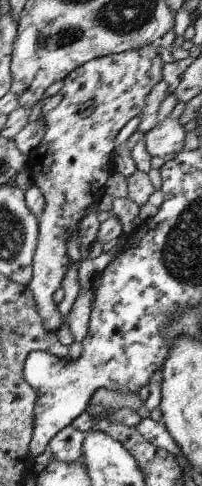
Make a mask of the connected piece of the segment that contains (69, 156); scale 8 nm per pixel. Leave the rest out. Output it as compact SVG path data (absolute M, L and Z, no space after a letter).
M149 46L89 60L67 75L64 86L56 95L44 98L37 107L36 112L44 120L46 132L36 150L28 155L26 170L32 184L44 195L45 206L39 217L39 244L32 266L32 280L28 286L34 294L36 308L48 332L56 332L62 326L62 316L58 311L58 305L52 299L52 294L63 286L61 283L71 262L70 254L67 252L68 240L78 238L78 224L80 218L86 214L86 206L98 202L96 196L102 196L102 184L107 184L106 180L111 178L110 174L114 170L114 138L130 118L142 112L142 108L146 106L146 96L158 82L162 82L162 60L156 52L156 48Z

